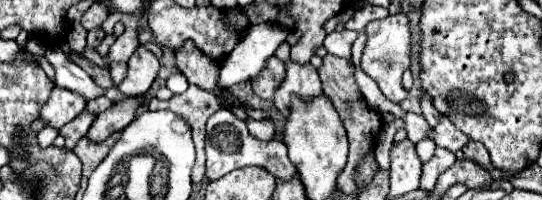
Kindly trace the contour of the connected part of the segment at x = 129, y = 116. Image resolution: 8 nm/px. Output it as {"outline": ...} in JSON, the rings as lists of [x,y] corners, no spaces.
{"outline":[[[132,97],[132,99],[124,99],[116,105],[112,105],[108,111],[100,113],[94,119],[94,123],[90,125],[86,137],[90,141],[100,143],[100,141],[108,139],[114,131],[122,131],[134,119],[134,113],[140,107],[140,103],[142,103],[142,97]]]}

